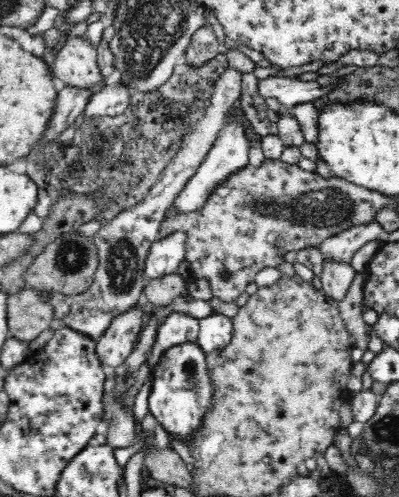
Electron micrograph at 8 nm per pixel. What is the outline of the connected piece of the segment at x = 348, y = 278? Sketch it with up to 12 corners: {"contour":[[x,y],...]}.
{"contour":[[323,260],[323,291],[345,300],[357,273],[349,264]]}

